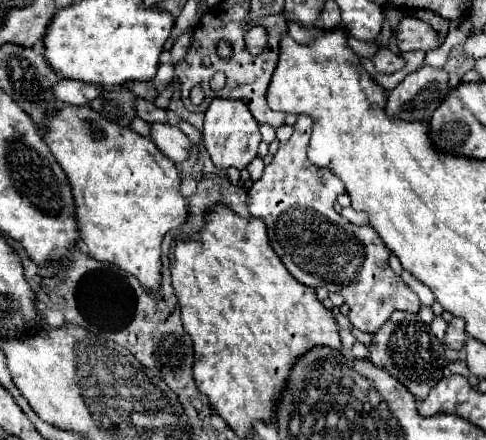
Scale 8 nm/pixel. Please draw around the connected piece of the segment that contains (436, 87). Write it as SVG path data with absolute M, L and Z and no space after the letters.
M420 67L388 93L386 115L400 121L428 121L448 91L446 71Z

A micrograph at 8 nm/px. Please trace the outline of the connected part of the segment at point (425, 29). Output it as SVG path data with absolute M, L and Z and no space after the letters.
M406 17L396 25L396 33L398 33L398 47L400 51L414 51L414 49L422 49L422 51L432 51L438 49L442 45L438 31L434 31L428 23L414 19L414 17Z

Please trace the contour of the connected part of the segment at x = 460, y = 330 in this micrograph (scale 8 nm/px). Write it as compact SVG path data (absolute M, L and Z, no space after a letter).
M454 317L450 323L448 323L448 329L446 329L446 335L444 335L444 341L450 349L462 349L464 347L464 341L466 341L466 331L464 331L464 319L460 317Z

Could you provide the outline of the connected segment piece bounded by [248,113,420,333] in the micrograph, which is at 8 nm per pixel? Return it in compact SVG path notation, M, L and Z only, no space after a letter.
M298 115L294 135L280 145L270 165L248 191L248 211L260 217L268 227L268 239L286 269L306 287L324 287L338 293L350 307L348 319L356 329L366 333L378 331L388 317L400 309L418 313L420 299L402 283L388 265L388 249L376 231L368 227L350 227L334 211L334 199L344 193L344 183L308 161L306 149L312 133L312 117Z

